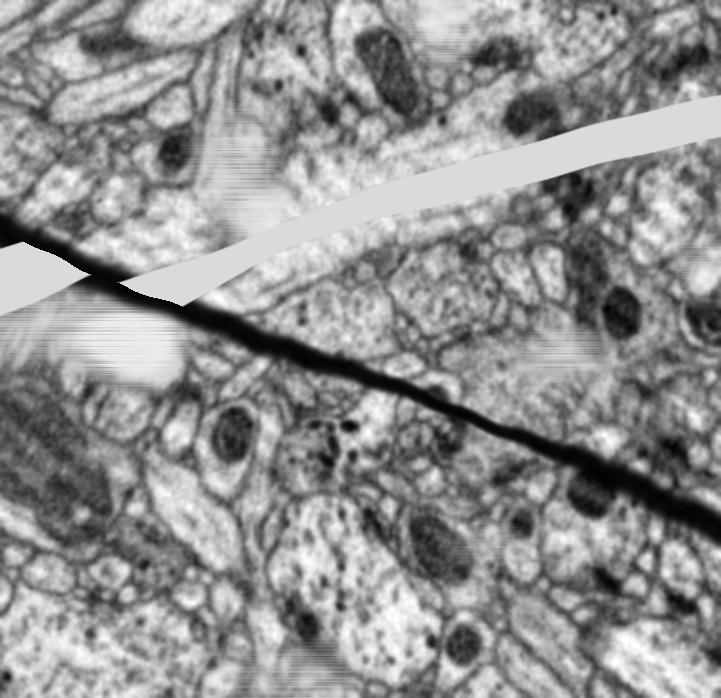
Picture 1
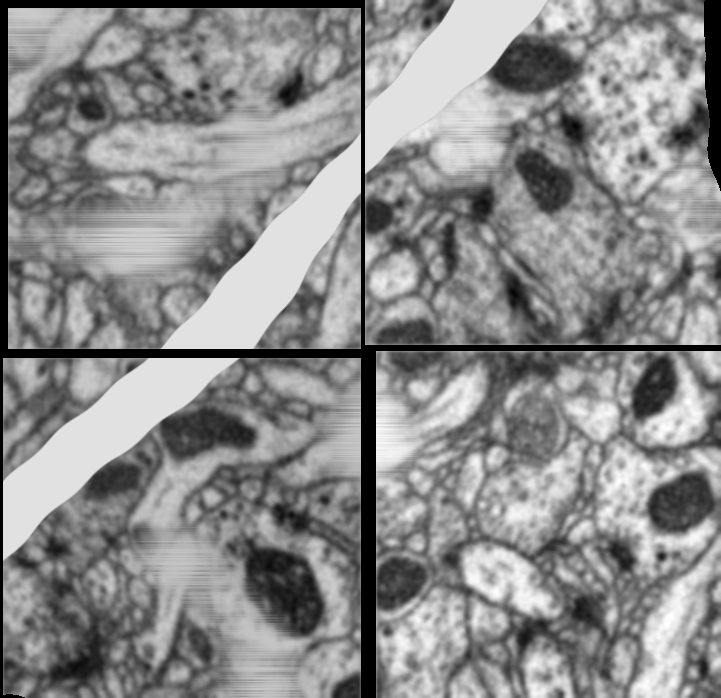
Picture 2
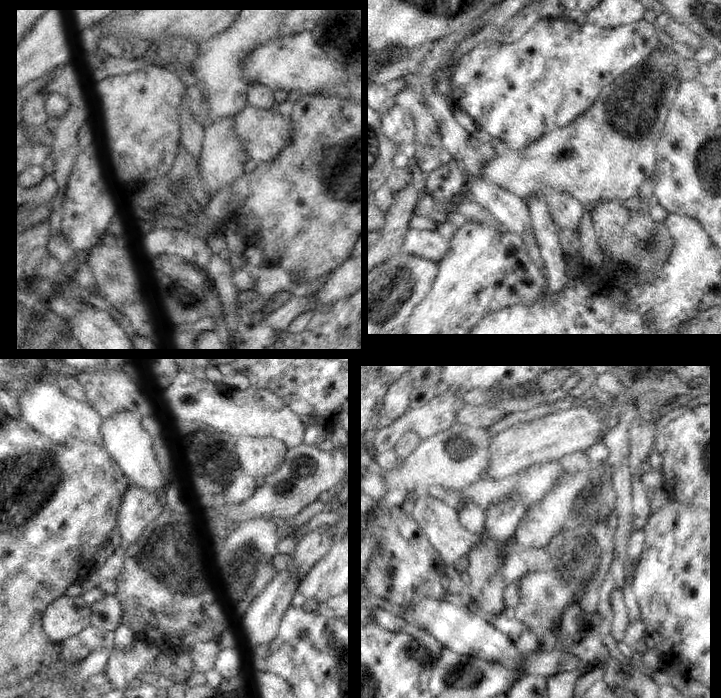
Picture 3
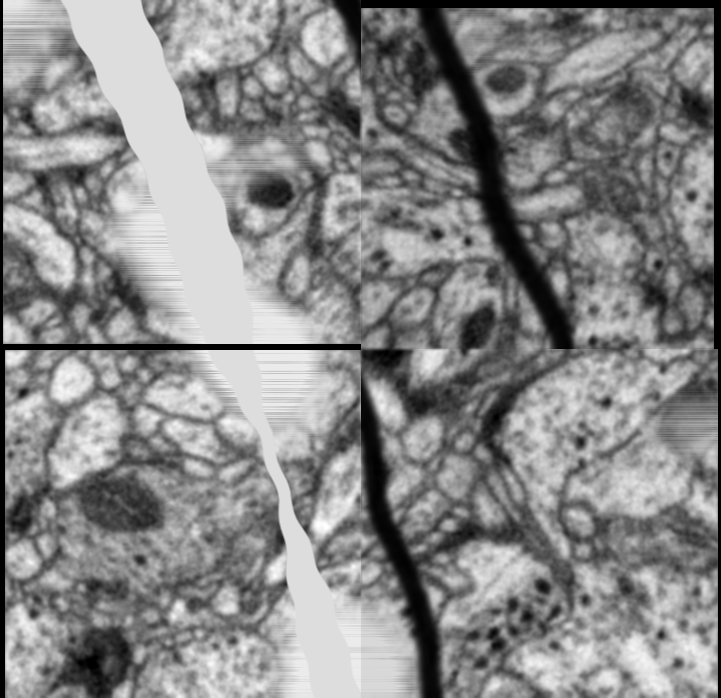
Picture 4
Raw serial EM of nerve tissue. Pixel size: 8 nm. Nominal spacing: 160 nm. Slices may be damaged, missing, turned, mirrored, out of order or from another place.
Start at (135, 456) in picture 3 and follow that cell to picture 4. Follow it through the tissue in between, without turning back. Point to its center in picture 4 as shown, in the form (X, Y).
(71, 381)

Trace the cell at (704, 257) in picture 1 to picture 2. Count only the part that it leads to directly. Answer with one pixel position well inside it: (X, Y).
(677, 183)

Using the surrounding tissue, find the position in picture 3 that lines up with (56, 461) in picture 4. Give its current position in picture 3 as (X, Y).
(124, 512)

